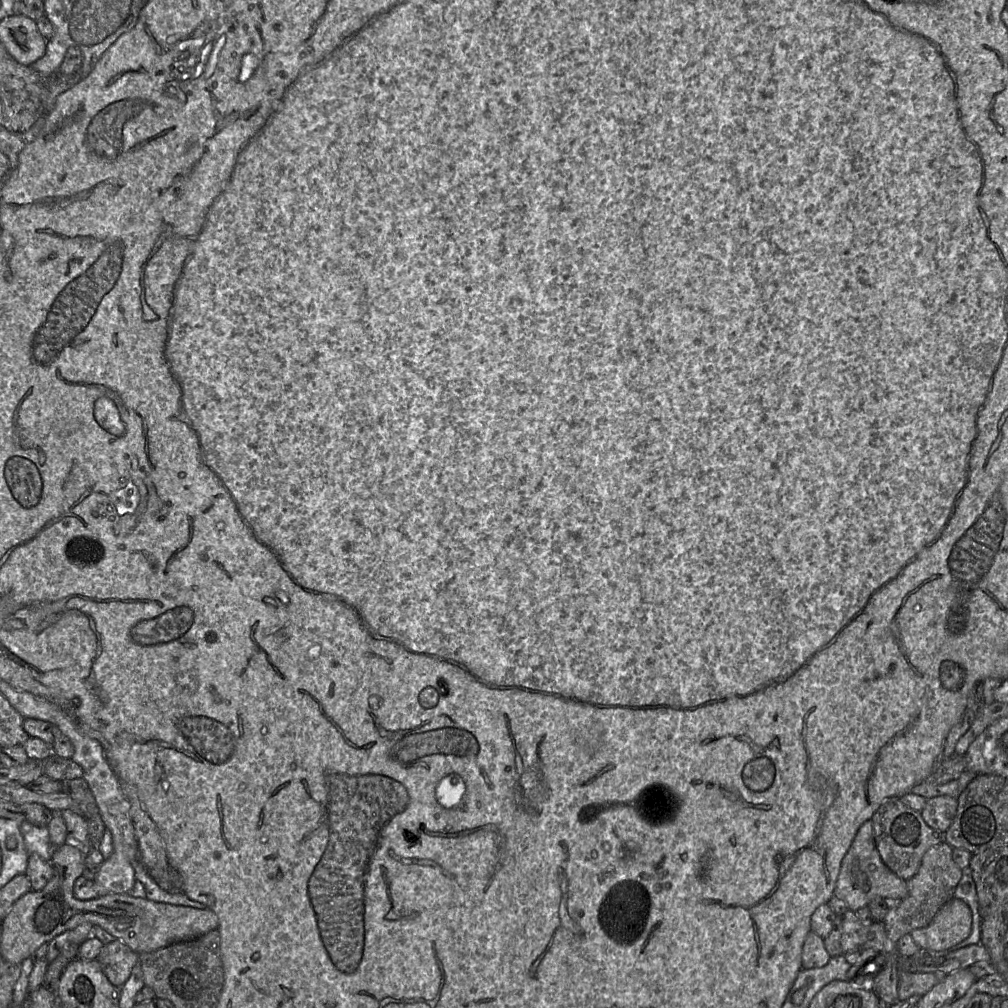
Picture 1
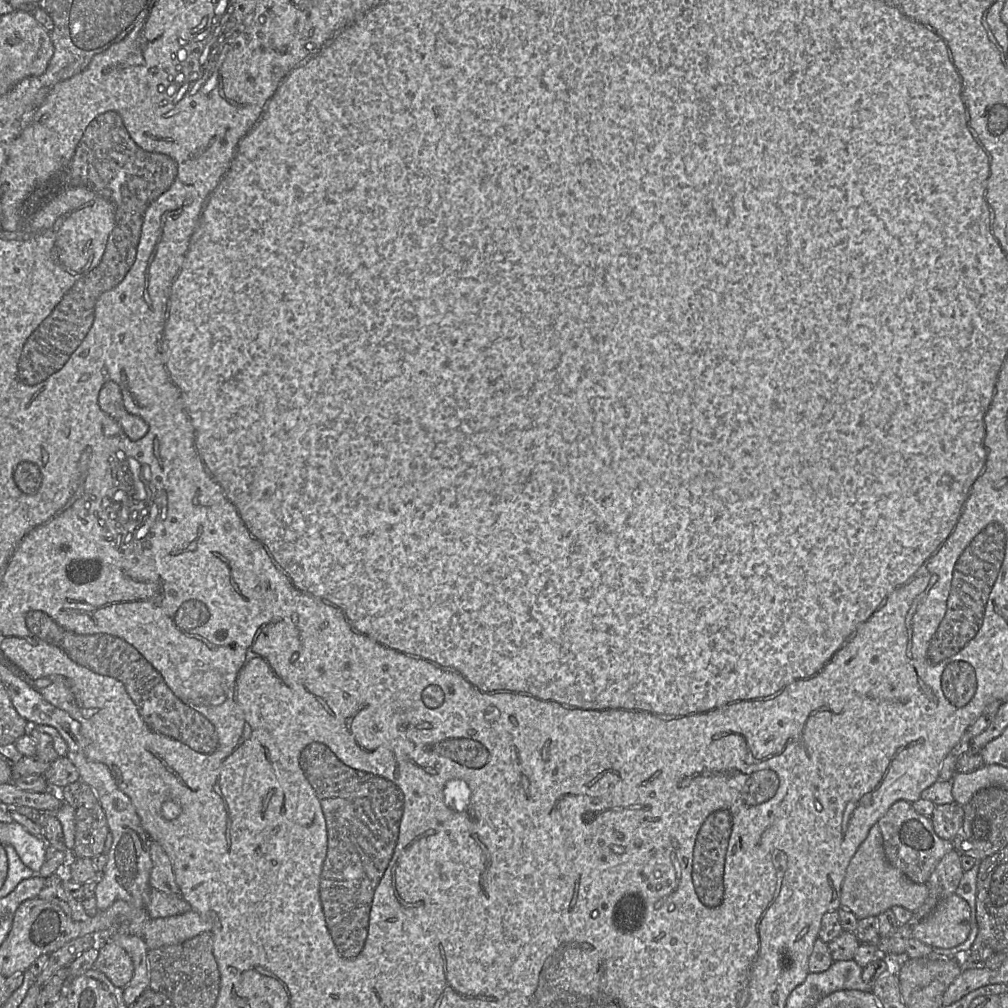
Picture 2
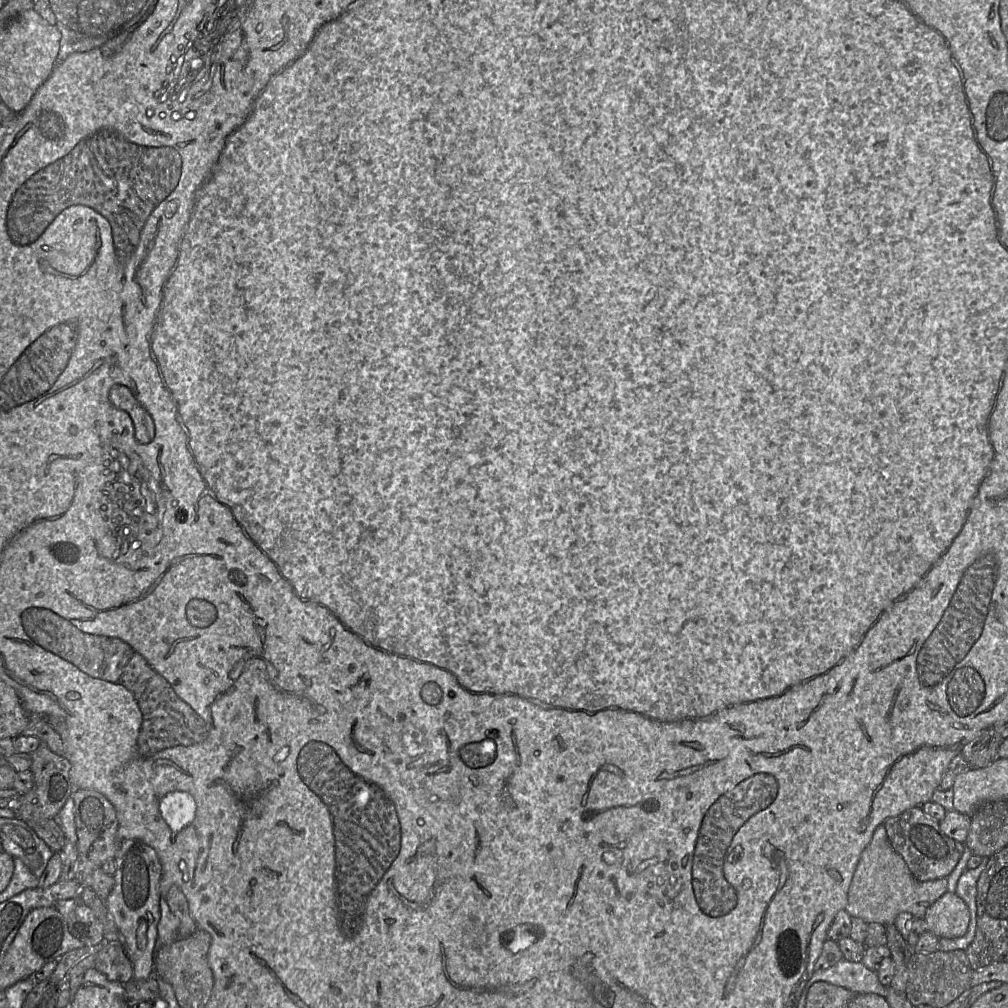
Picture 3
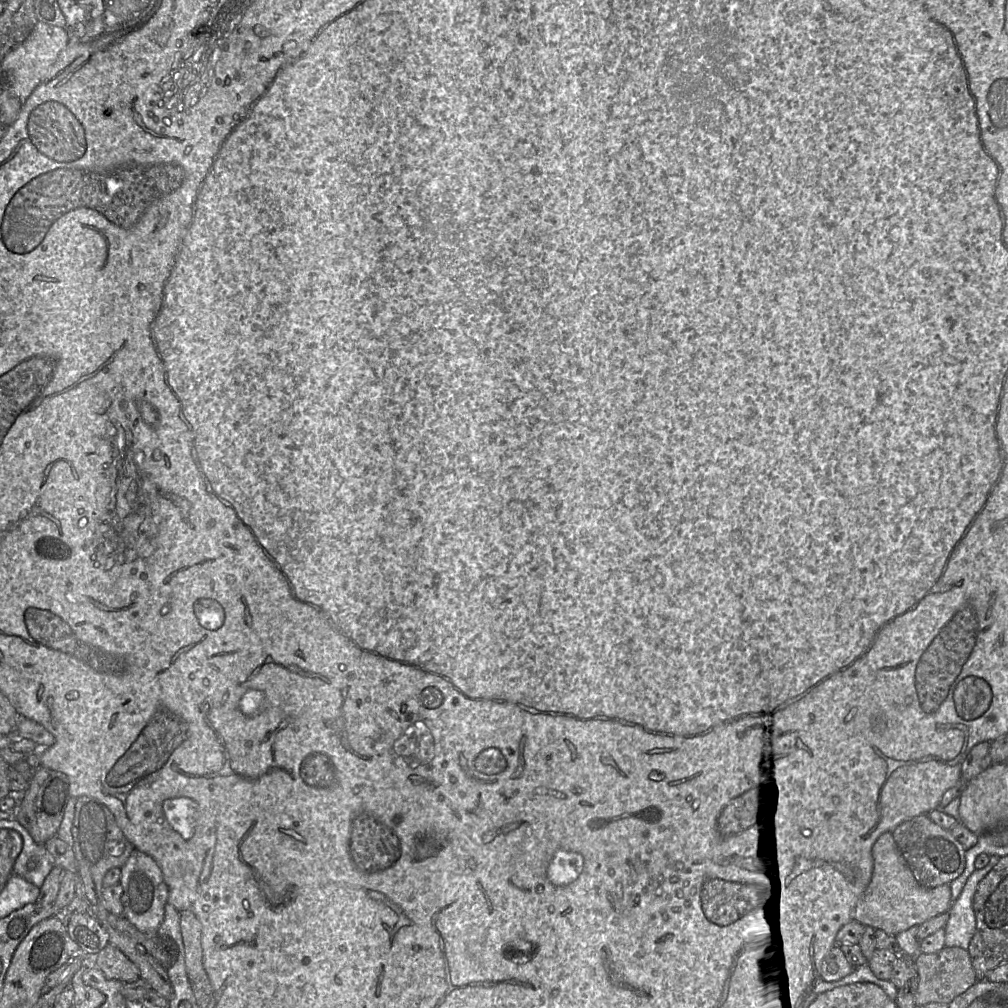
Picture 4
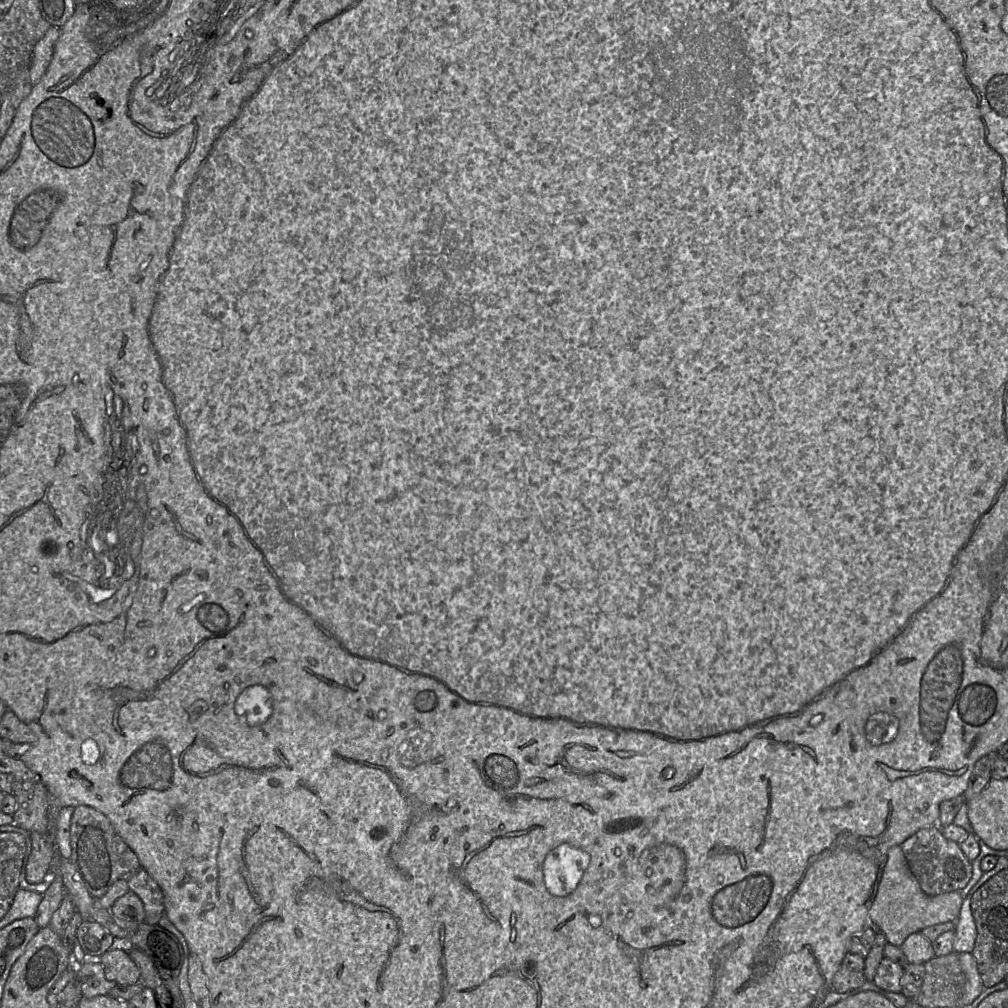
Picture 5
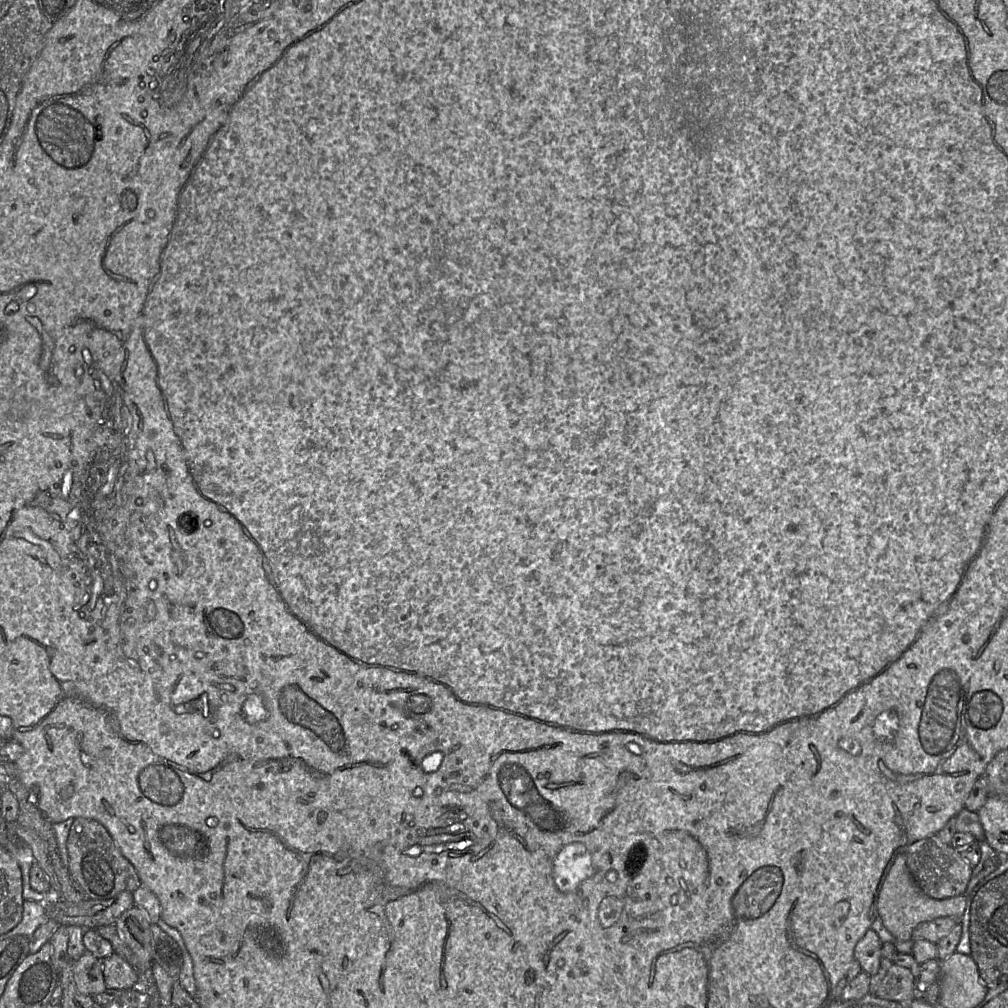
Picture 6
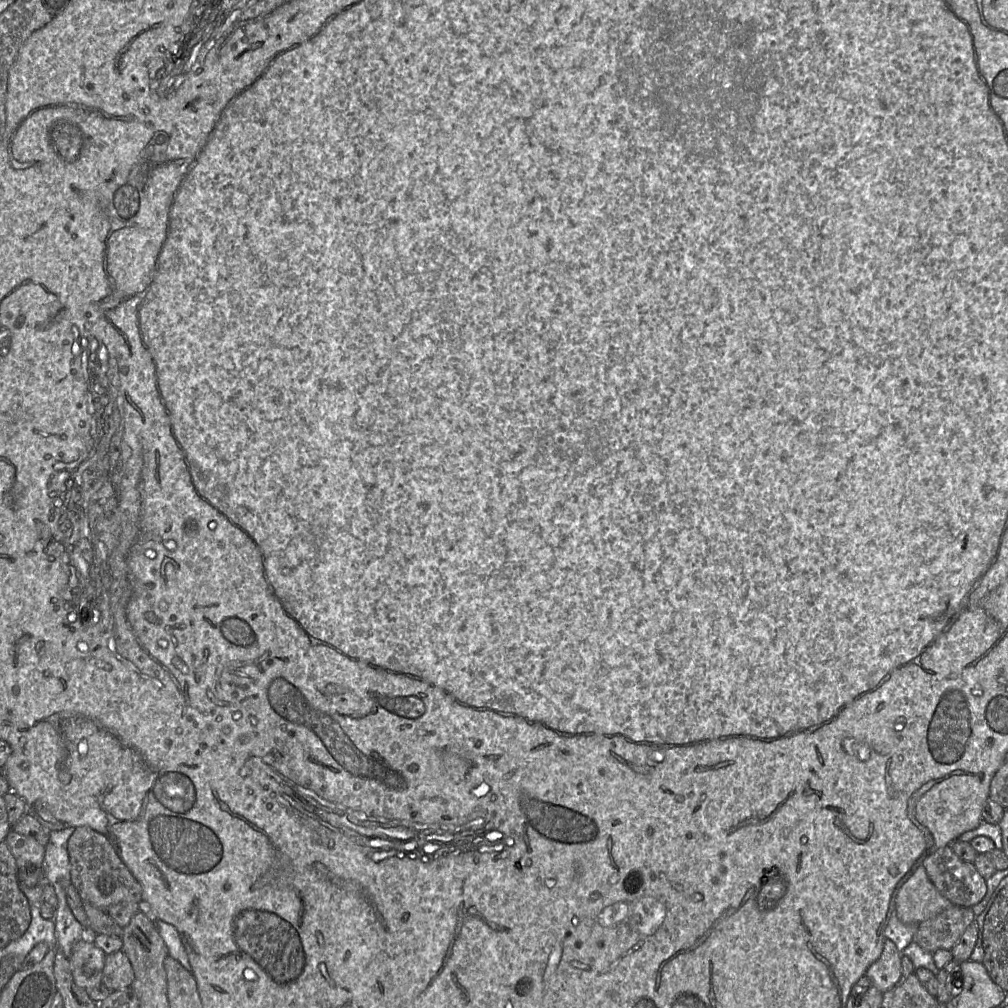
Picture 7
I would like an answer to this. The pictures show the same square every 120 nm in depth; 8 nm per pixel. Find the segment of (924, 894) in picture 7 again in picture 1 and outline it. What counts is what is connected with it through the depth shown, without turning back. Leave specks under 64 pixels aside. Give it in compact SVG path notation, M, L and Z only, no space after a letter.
M871 819L861 825L842 859L834 895L844 900L848 908L854 912L862 907L868 907L870 901L877 897L902 900L908 895L907 881L892 872L880 857L874 842Z

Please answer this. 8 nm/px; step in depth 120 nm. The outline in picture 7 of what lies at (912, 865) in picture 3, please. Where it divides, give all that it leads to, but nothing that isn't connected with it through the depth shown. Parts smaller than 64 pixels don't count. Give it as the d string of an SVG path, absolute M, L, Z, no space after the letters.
M950 845L927 856L922 865L938 892L956 906L972 907L987 892L986 880L974 864L961 860Z

